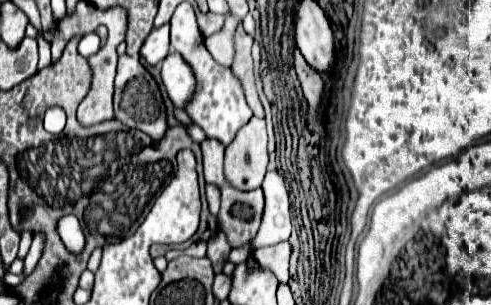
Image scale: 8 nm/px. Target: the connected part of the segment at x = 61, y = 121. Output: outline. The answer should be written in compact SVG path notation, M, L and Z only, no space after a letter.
M50 106L44 114L44 130L48 130L50 134L60 134L64 130L66 124L66 114L60 106Z

